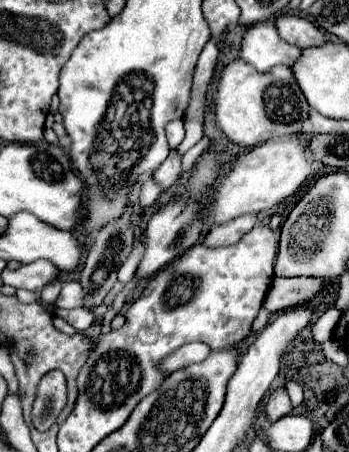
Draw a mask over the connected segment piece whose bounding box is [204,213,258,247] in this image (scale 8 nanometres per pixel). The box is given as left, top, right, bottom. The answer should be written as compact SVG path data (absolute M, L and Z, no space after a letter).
M248 213L248 215L242 215L234 221L230 221L228 225L218 225L214 229L210 229L210 233L206 235L204 243L208 247L224 247L224 245L230 245L230 243L236 243L240 241L240 237L244 233L248 233L254 225L258 223L258 217L254 213Z

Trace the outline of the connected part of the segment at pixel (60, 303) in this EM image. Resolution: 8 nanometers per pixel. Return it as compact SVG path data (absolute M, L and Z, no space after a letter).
M66 281L62 283L62 293L54 303L56 307L62 309L74 309L74 307L82 307L82 287L78 281Z

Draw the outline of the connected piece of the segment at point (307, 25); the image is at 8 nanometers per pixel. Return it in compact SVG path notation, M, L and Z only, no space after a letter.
M280 15L274 21L278 35L282 41L288 41L290 45L296 45L300 49L304 47L312 47L312 45L322 45L328 41L326 33L322 33L320 29L316 29L308 19L302 19L298 15Z

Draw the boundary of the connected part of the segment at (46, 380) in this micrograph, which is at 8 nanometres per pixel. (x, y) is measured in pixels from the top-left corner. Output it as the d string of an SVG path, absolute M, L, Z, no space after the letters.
M50 371L42 377L32 407L32 425L38 431L48 431L62 409L66 407L66 377L62 371Z

